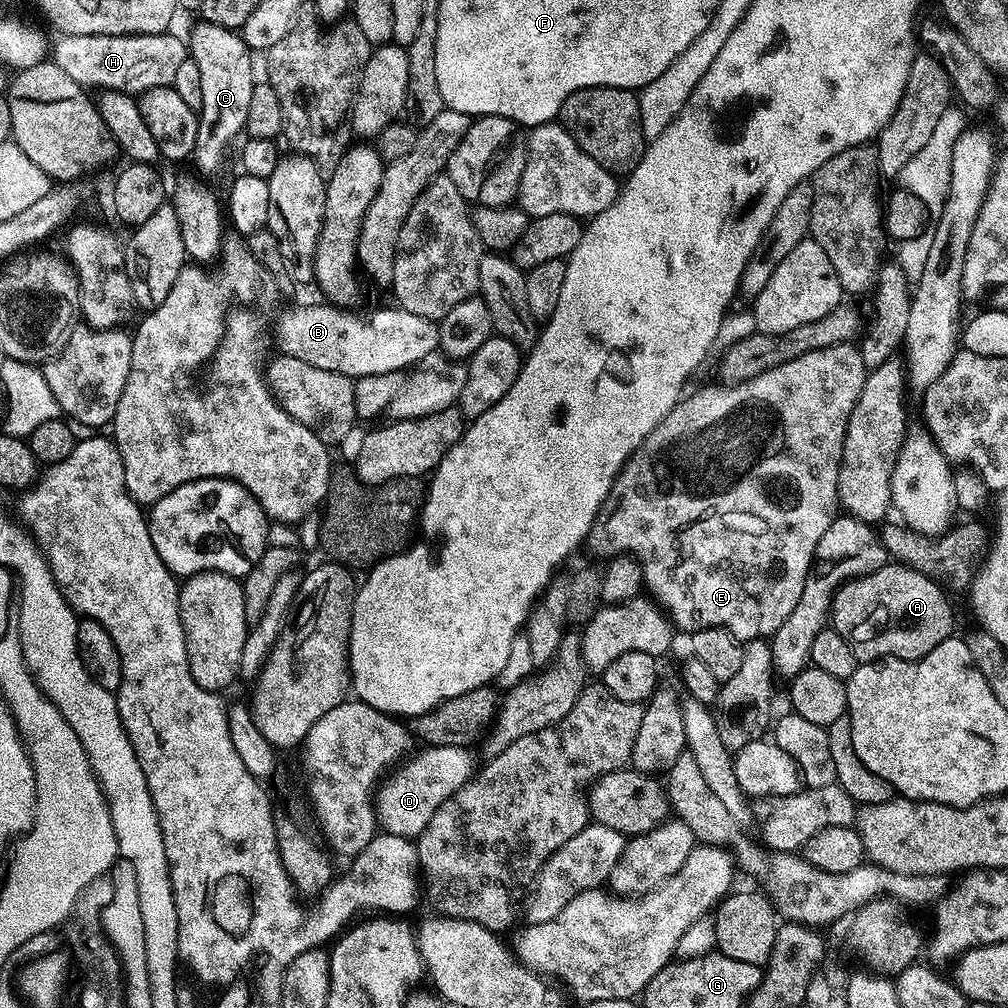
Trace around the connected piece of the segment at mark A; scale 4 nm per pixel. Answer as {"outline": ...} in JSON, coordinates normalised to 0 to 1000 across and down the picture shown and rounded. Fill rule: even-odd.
{"outline":[[[882,558],[858,571],[838,575],[823,591],[823,621],[841,638],[851,657],[914,655],[931,637],[945,630],[944,603],[928,574],[898,560]]]}

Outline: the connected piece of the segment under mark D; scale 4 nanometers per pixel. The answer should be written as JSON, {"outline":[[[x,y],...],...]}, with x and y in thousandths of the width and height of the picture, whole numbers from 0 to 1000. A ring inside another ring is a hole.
{"outline":[[[454,740],[424,741],[403,763],[380,779],[374,795],[375,817],[384,828],[412,834],[423,823],[427,812],[458,779],[474,766],[474,757],[464,742]]]}

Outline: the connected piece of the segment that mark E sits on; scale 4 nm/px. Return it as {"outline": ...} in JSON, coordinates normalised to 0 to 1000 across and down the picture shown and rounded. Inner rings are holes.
{"outline":[[[842,339],[804,347],[735,381],[709,383],[710,385],[702,385],[699,389],[690,389],[688,393],[680,392],[619,460],[618,467],[611,473],[611,478],[603,491],[603,497],[591,513],[591,521],[587,523],[585,533],[586,539],[604,544],[604,549],[607,550],[630,550],[639,563],[642,584],[645,587],[647,585],[646,590],[665,610],[672,624],[680,623],[683,629],[687,629],[692,623],[718,623],[735,637],[769,631],[776,617],[780,617],[780,613],[788,609],[788,601],[792,601],[792,593],[796,593],[796,581],[800,581],[802,566],[806,564],[808,546],[815,530],[819,530],[823,518],[831,511],[831,470],[839,423],[843,419],[843,411],[847,411],[847,403],[855,391],[855,383],[861,370],[862,366],[858,365],[855,359],[852,344]]]}

